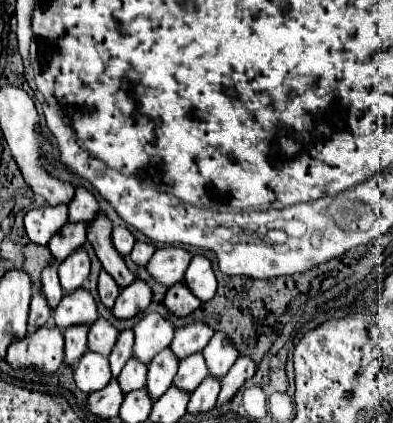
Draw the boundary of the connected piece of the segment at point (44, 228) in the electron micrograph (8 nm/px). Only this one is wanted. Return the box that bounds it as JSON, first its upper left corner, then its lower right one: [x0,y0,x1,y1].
[25,206,67,246]

